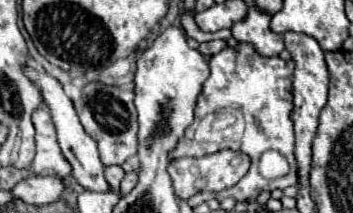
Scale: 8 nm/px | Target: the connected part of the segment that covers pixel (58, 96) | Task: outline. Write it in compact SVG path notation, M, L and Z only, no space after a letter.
M25 67L25 73L27 73L29 79L33 79L33 81L41 87L45 105L49 107L51 117L53 117L53 123L55 123L55 127L57 127L57 141L59 141L61 153L63 153L63 157L71 163L71 167L73 167L71 175L75 177L75 181L77 181L81 187L89 189L89 191L103 191L103 193L111 191L109 183L107 183L105 177L103 177L105 165L103 165L101 159L99 159L97 143L95 143L95 141L85 133L85 129L81 127L81 123L79 123L79 119L77 119L77 113L75 113L75 109L73 109L73 103L71 103L71 99L63 93L61 83L59 83L55 77L43 73L43 71L41 71L41 73L35 71L33 67Z

